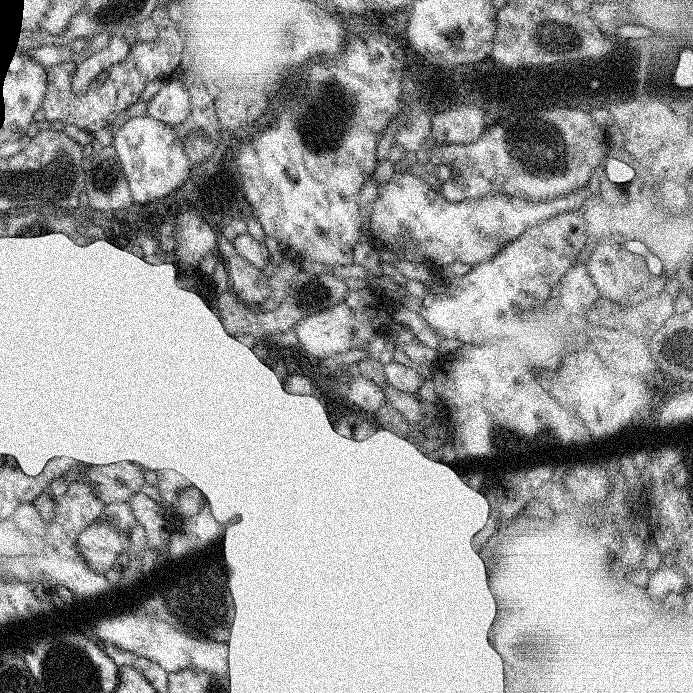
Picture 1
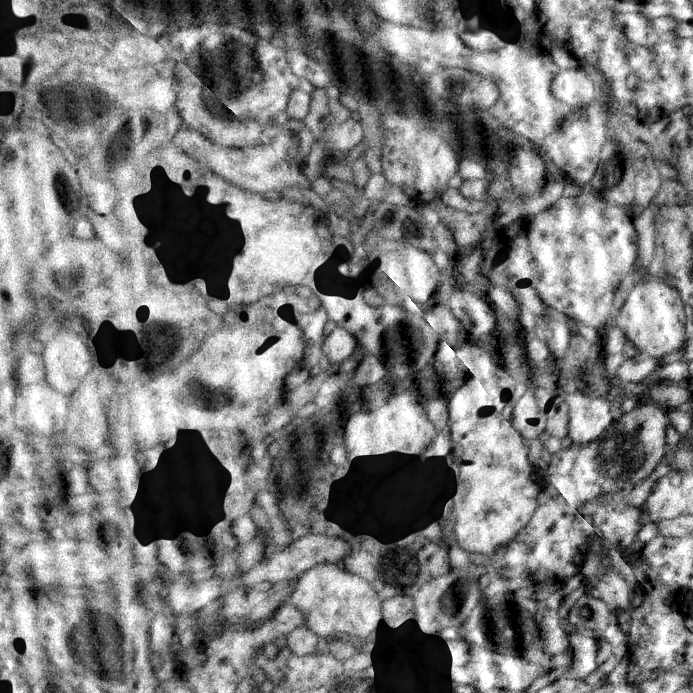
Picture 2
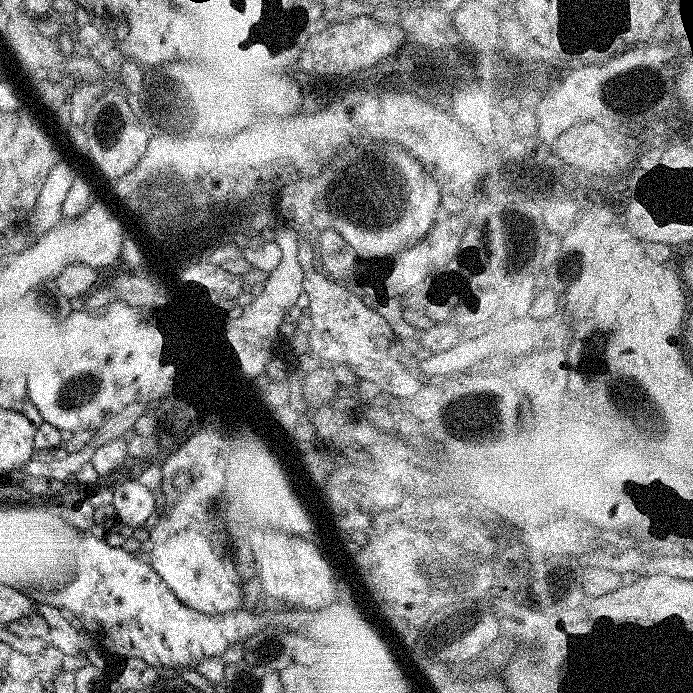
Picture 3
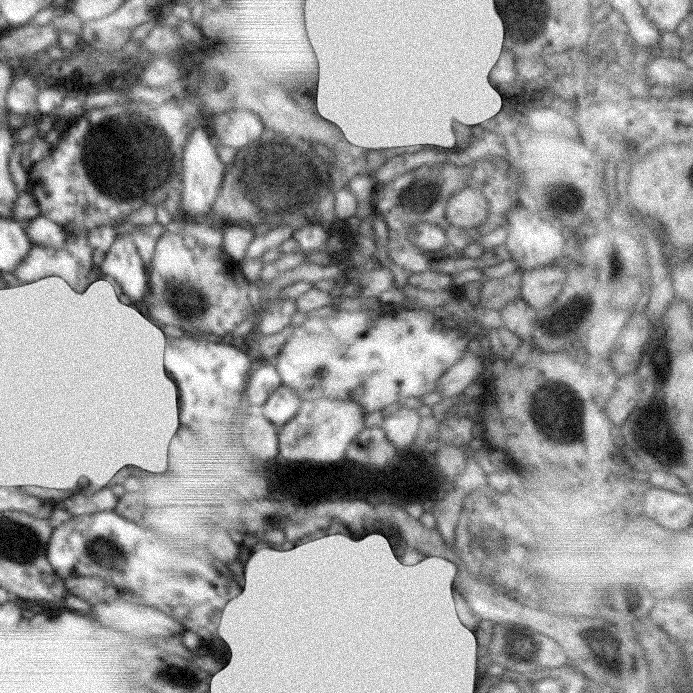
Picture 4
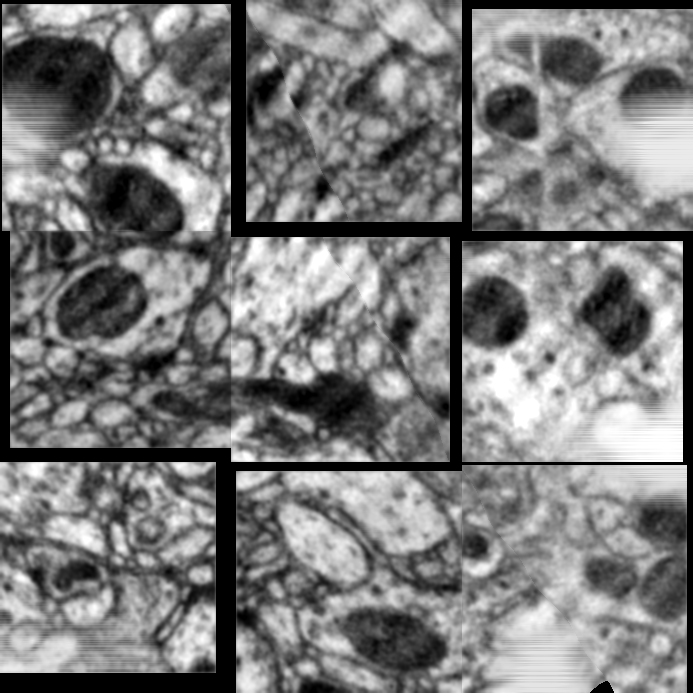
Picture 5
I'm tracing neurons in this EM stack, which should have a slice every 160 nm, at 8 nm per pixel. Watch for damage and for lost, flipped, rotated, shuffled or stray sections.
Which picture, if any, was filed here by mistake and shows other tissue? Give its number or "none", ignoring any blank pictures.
none

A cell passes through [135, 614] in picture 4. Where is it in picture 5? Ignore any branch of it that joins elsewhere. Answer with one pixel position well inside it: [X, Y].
[83, 534]

